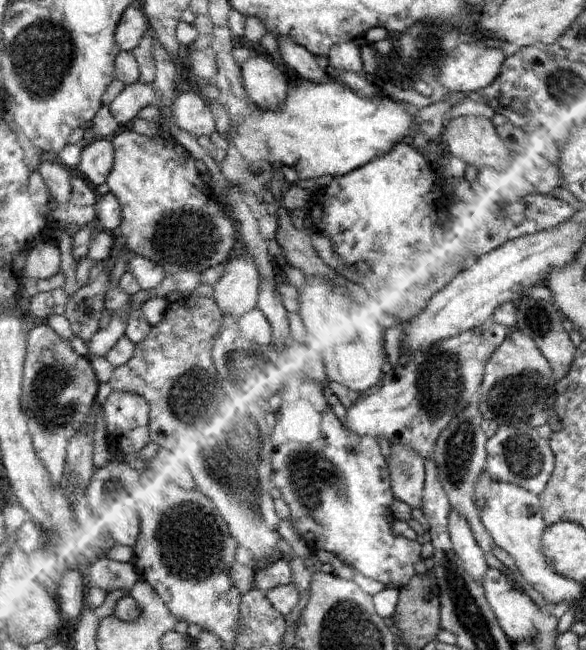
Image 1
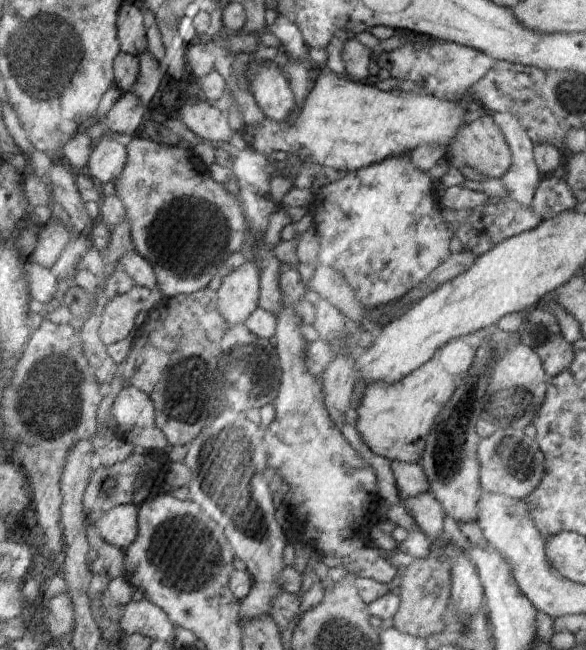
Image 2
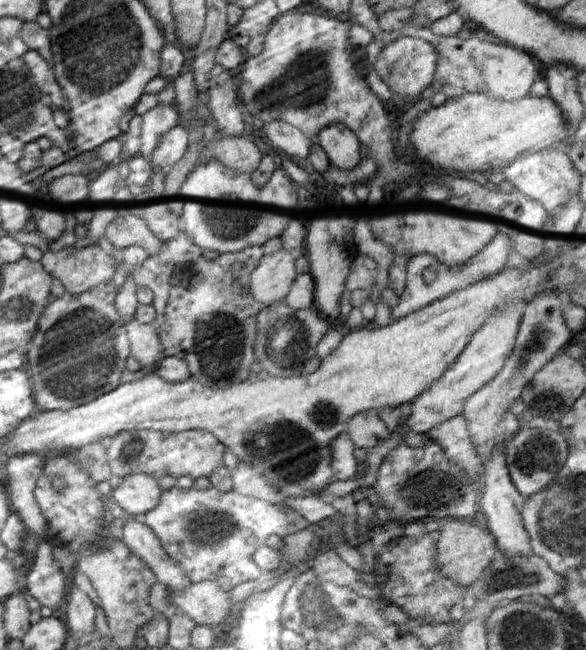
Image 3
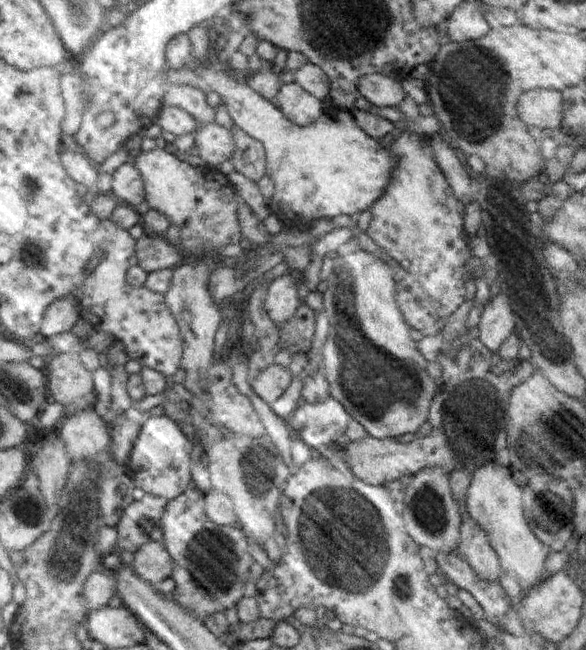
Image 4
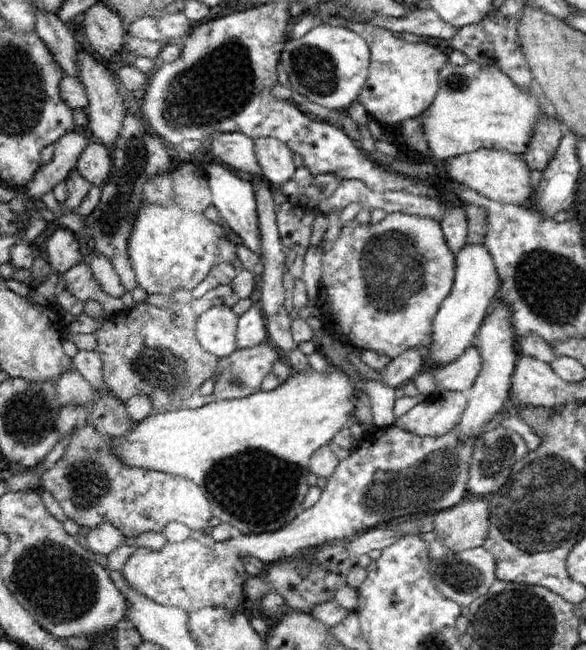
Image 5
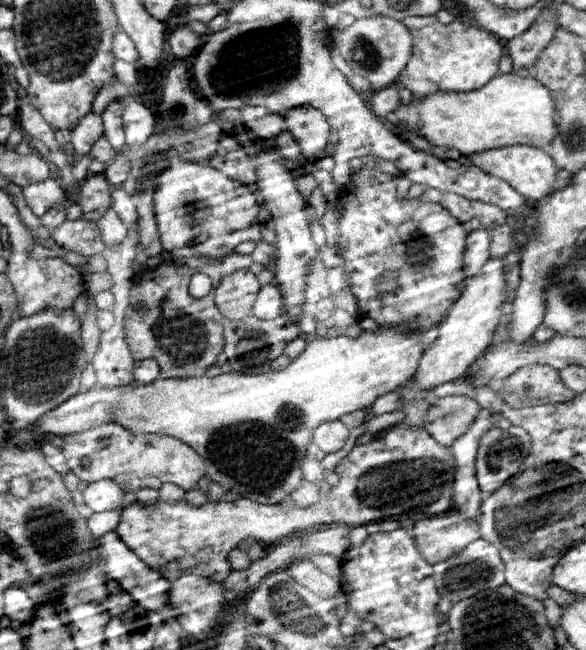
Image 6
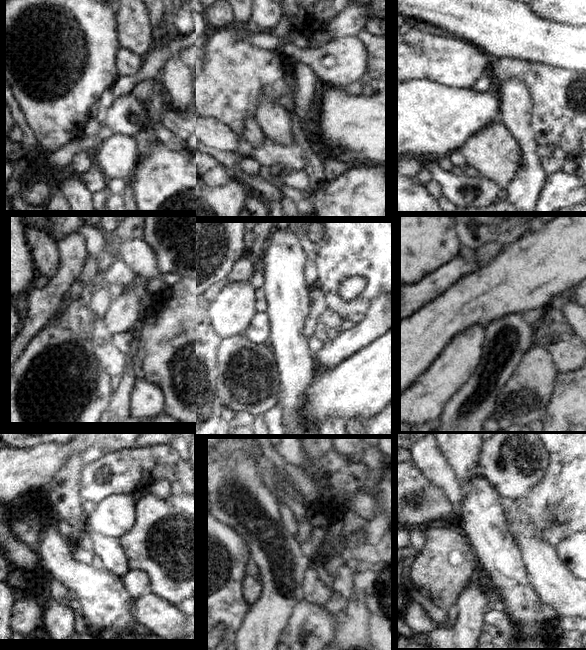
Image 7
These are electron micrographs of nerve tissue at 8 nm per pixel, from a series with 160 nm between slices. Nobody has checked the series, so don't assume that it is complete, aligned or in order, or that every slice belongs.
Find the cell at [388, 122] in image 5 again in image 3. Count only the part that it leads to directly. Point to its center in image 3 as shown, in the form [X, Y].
[507, 73]

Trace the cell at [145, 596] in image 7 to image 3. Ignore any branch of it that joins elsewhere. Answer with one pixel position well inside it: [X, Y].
[206, 604]

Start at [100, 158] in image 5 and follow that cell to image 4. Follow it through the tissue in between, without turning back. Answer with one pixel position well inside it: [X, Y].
[127, 183]

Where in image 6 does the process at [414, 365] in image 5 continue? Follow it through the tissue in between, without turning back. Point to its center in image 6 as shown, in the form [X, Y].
[252, 433]

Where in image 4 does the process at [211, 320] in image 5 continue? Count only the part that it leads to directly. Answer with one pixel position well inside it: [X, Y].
[281, 299]

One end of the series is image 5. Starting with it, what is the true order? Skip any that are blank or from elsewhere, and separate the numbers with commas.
5, 6, 3, 7, 2, 1, 4

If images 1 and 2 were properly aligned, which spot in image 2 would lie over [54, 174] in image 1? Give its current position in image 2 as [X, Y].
[58, 170]

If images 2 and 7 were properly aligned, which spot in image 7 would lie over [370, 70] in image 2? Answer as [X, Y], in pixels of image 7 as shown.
[364, 69]

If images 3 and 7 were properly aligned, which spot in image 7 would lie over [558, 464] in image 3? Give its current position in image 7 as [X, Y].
[536, 463]

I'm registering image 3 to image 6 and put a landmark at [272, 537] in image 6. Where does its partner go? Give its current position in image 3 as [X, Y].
[305, 537]

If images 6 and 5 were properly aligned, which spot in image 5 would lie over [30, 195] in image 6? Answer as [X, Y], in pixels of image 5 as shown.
[0, 247]

